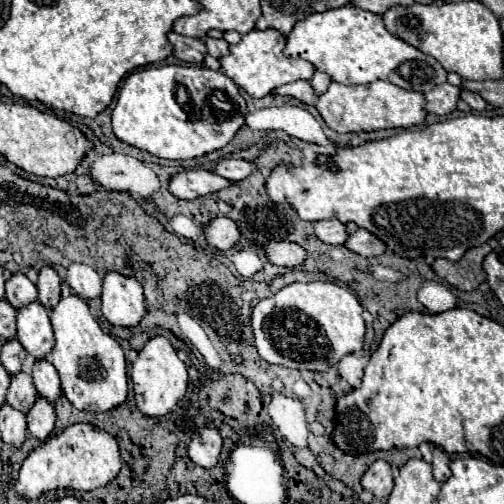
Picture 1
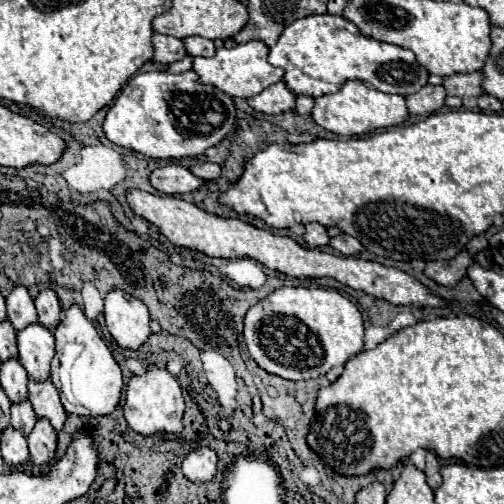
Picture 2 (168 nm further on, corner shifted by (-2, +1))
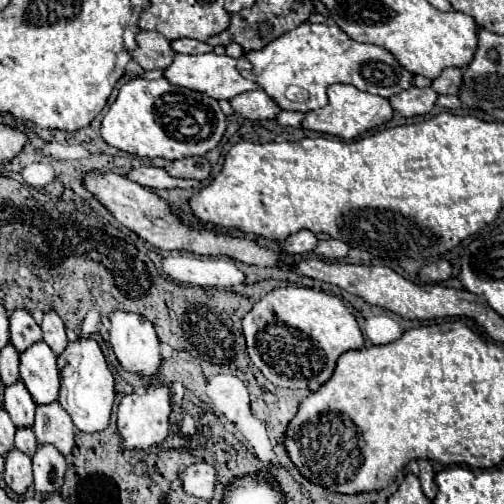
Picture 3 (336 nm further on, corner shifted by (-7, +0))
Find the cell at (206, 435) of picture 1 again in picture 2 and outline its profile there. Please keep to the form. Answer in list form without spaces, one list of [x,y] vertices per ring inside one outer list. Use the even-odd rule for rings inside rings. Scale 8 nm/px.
[[[204,446],[204,448],[198,448],[198,450],[190,452],[184,458],[182,474],[194,484],[202,484],[202,482],[208,482],[208,480],[214,478],[216,464],[218,464],[216,452],[208,446]]]

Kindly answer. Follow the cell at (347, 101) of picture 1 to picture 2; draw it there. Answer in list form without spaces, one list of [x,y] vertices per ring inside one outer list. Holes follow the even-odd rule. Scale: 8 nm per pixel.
[[[348,80],[336,94],[316,98],[312,108],[312,118],[318,126],[334,134],[358,136],[358,134],[374,132],[378,128],[390,128],[390,126],[402,124],[408,118],[408,108],[406,108],[404,96],[384,94],[374,88],[368,88],[358,80]]]

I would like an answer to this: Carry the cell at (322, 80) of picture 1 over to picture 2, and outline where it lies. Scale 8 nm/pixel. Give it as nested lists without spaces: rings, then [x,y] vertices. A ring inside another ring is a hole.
[[[298,96],[294,112],[296,114],[310,114],[312,106],[314,106],[314,98],[310,98],[310,96]]]

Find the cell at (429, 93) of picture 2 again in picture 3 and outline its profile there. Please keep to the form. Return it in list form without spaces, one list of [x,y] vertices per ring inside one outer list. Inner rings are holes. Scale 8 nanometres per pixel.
[[[411,87],[403,93],[399,93],[399,97],[391,97],[391,105],[397,113],[401,113],[403,117],[415,117],[415,115],[425,115],[429,113],[435,103],[437,103],[437,93],[431,87],[425,89],[417,89]]]

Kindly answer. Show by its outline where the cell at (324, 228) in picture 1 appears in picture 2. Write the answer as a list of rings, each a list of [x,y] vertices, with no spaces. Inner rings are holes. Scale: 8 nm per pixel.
[[[306,224],[304,226],[304,234],[302,234],[304,242],[310,246],[310,248],[318,248],[318,246],[326,246],[330,242],[330,236],[326,234],[326,228],[322,224]]]

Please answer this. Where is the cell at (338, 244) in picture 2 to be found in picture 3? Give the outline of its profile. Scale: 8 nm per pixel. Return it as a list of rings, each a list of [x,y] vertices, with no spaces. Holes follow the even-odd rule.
[[[327,239],[327,241],[319,241],[315,253],[323,255],[327,259],[341,259],[341,257],[345,257],[349,253],[349,249],[351,247],[347,243],[343,243],[343,241],[339,241],[339,239]]]

